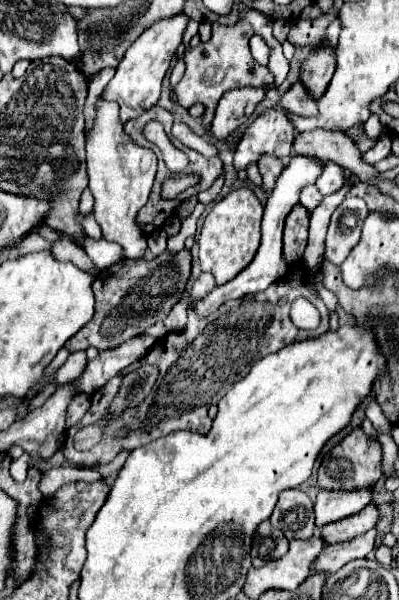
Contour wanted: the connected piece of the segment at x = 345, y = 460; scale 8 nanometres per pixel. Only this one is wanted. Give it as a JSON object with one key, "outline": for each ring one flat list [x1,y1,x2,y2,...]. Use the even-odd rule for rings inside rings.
{"outline":[[355,428,323,456,323,462,317,470,319,486,325,490,357,490,365,486,373,486,383,476,381,460,383,460,381,444,369,438,361,428]]}

